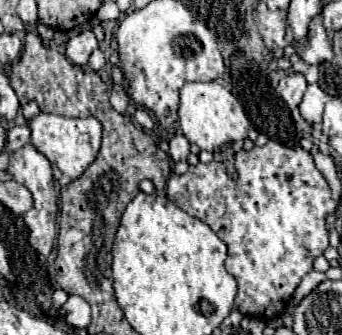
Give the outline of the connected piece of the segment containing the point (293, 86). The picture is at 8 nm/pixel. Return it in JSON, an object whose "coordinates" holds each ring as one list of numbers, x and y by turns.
{"coordinates":[[296,72,286,76,278,84,278,92,280,92,280,96,284,98,284,102,288,106,298,106,302,102,304,90,306,90,306,80,304,80,302,74,296,74]]}

